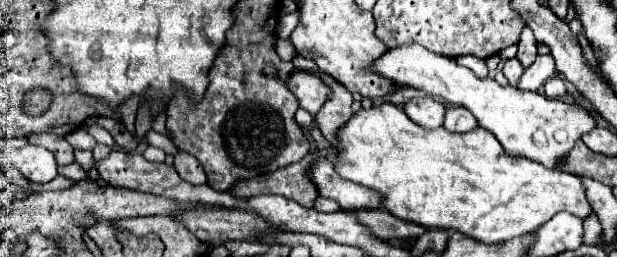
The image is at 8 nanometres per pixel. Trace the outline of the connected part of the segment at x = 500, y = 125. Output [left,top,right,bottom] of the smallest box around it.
[370,43,596,169]

